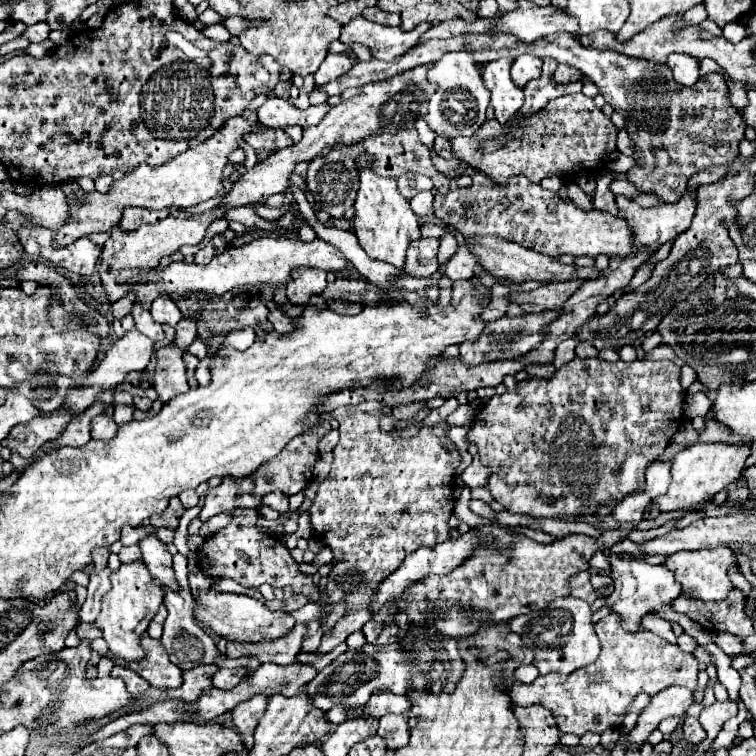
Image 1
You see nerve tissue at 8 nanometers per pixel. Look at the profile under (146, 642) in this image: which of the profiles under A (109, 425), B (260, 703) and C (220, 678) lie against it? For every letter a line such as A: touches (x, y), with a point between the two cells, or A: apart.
A: apart
B: apart
C: apart

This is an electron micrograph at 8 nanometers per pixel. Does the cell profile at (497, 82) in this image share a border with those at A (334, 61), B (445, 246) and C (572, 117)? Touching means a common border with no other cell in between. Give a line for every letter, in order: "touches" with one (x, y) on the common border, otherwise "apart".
A: apart
B: apart
C: touches (507, 120)

